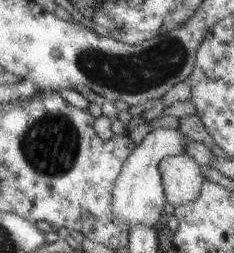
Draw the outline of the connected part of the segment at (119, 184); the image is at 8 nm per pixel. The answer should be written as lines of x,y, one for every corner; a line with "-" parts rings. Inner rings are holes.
168,127
152,129
126,159
122,172
114,183
111,211
120,224
128,227
128,233
137,228
155,228
160,218
163,217
167,200
159,173
160,161
167,156
184,154
184,147
189,141
179,127
177,129

